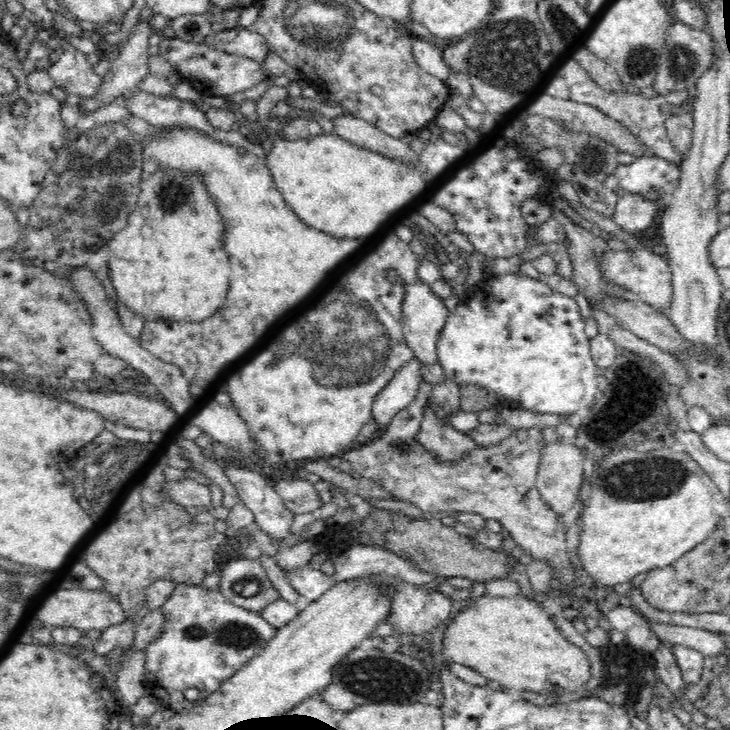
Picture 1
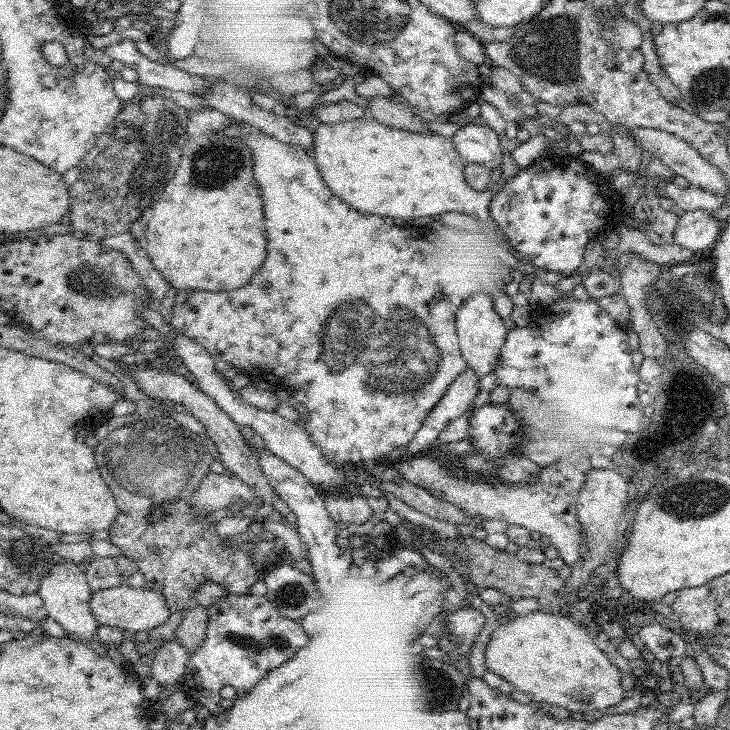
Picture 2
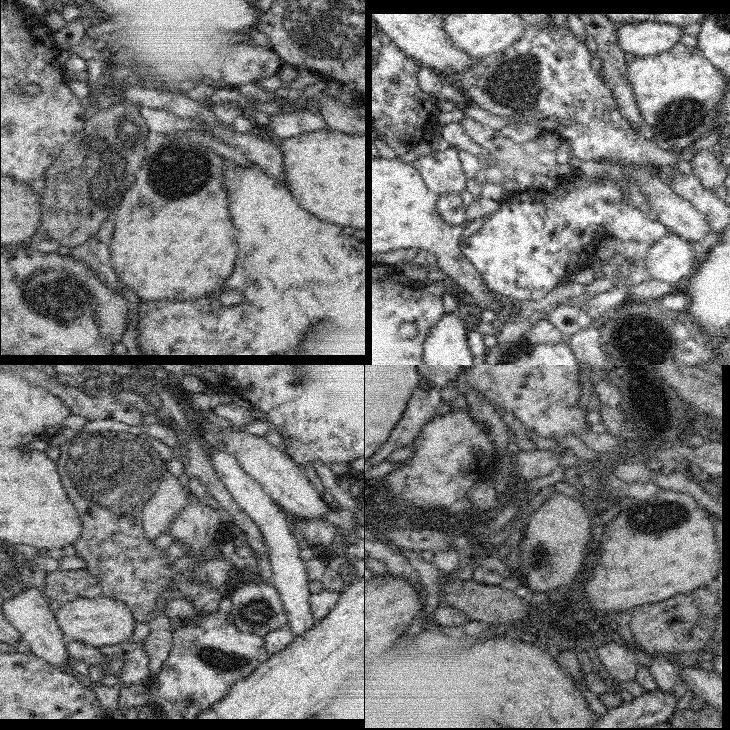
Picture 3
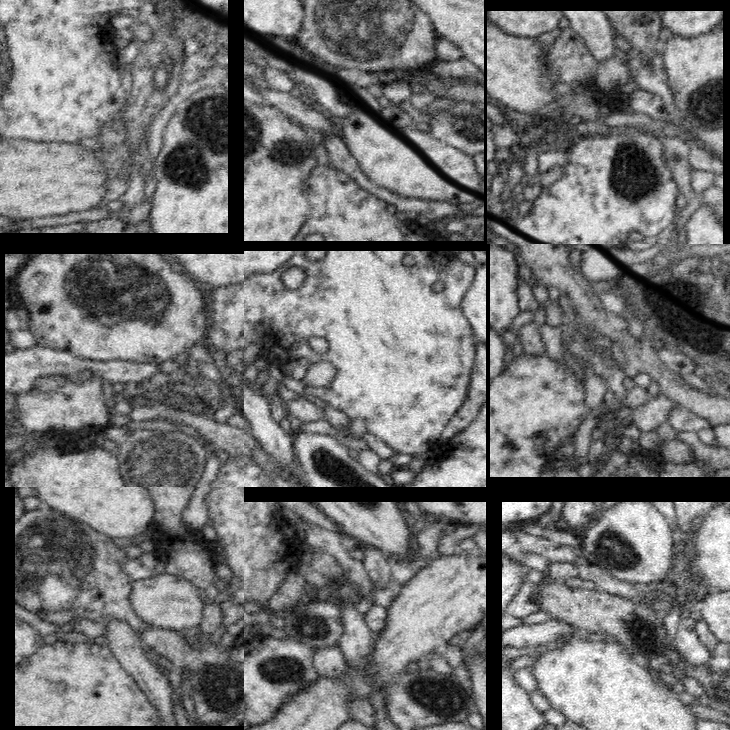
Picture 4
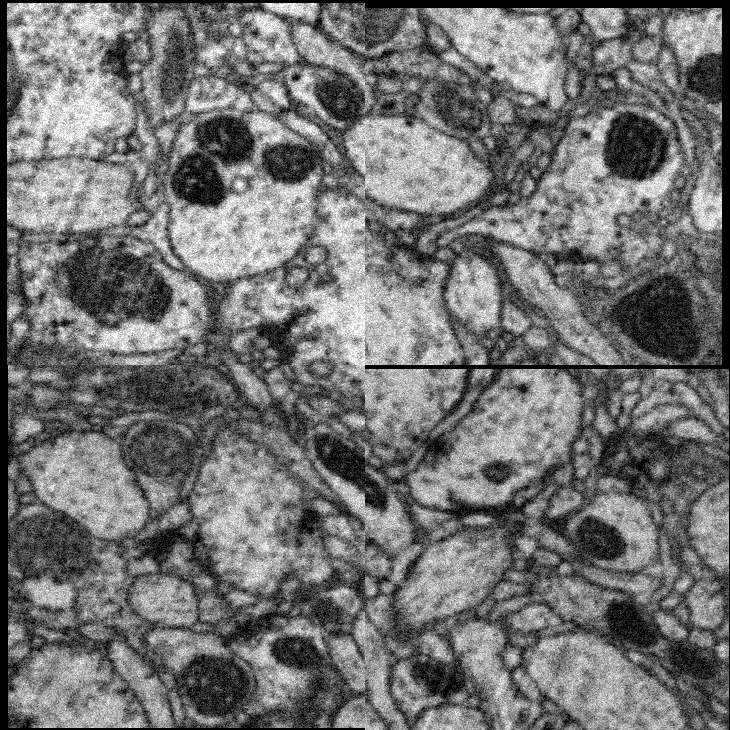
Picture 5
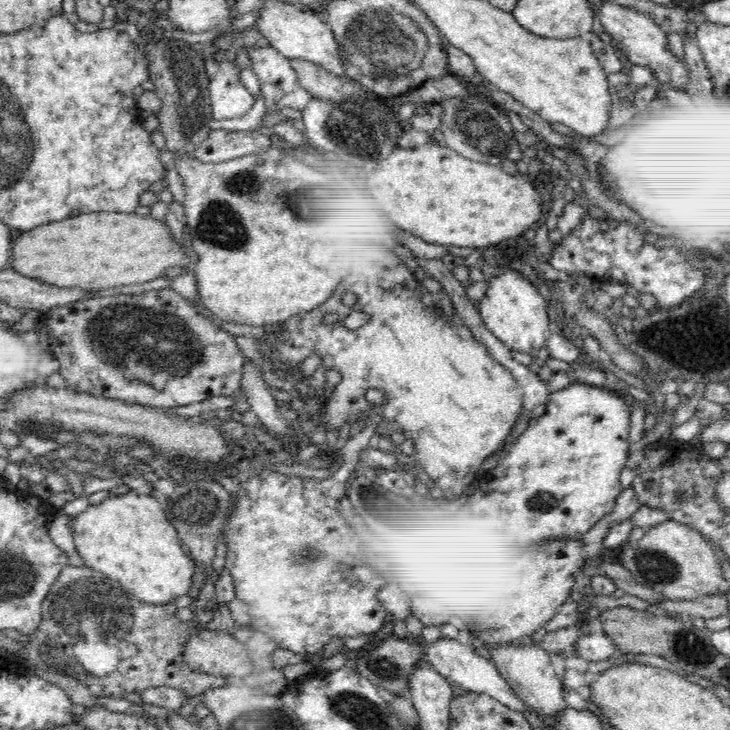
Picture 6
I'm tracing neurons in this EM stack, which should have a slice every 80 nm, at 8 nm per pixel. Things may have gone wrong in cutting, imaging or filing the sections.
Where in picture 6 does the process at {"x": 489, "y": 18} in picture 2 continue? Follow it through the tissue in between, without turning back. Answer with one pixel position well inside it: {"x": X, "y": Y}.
{"x": 555, "y": 9}

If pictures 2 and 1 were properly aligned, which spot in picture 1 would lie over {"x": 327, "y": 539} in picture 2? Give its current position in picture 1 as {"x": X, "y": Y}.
{"x": 289, "y": 535}

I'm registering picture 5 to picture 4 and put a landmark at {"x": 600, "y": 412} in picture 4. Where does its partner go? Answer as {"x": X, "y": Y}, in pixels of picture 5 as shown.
{"x": 587, "y": 420}

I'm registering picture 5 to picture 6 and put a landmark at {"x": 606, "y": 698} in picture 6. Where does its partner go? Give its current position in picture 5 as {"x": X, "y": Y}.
{"x": 550, "y": 670}

